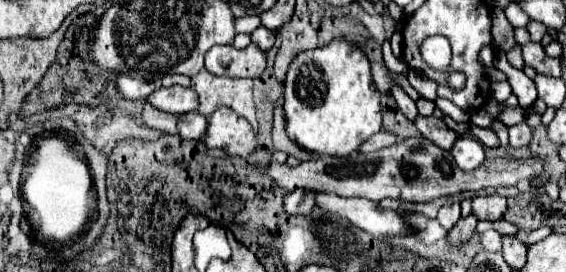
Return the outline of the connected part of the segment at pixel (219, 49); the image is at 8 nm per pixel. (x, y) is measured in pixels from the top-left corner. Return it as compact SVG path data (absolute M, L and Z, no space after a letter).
M233 44L213 46L205 54L205 68L217 76L255 78L263 74L265 66L265 52L257 44L249 44L243 50L237 50Z

